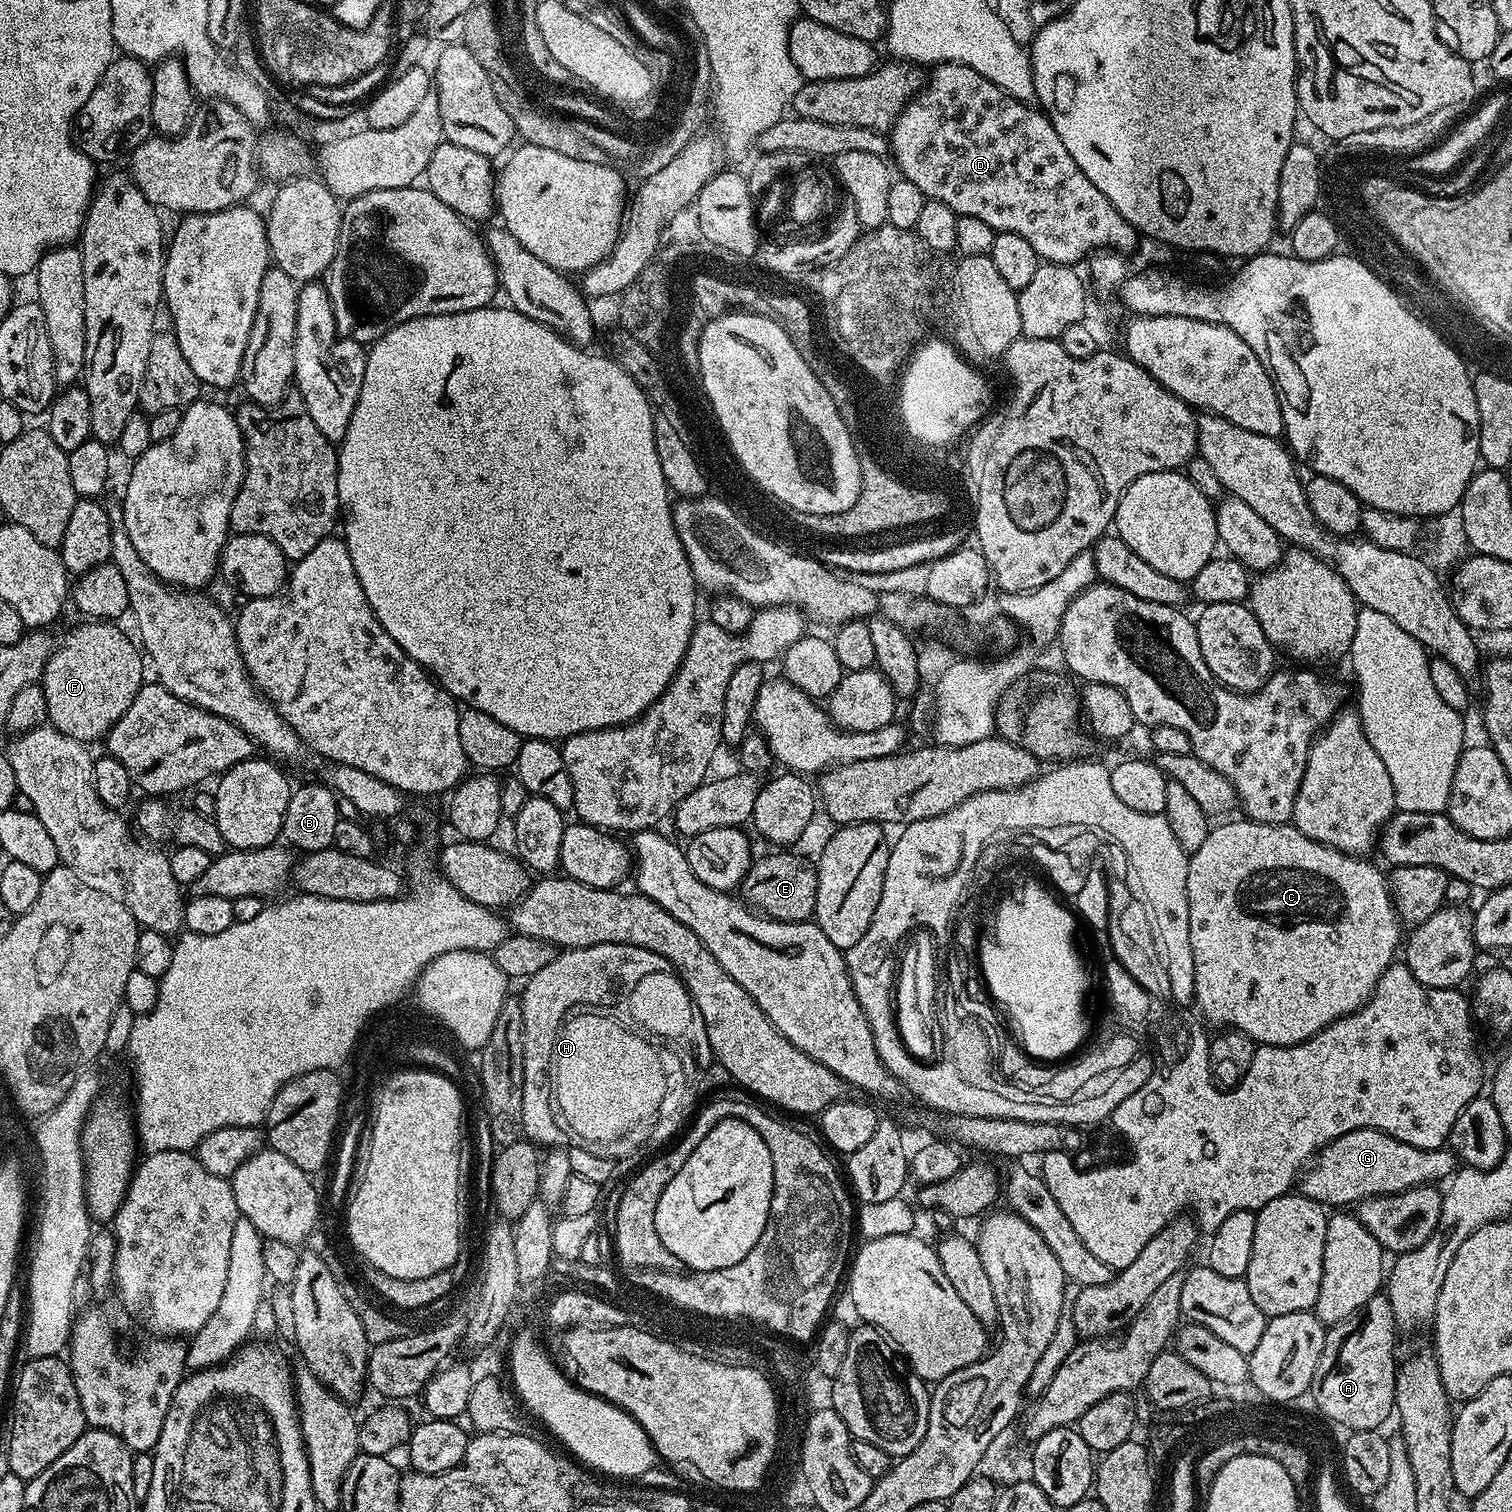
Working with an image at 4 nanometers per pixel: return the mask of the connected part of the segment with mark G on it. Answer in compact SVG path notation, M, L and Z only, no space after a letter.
M1359 1128L1342 1134L1337 1140L1331 1140L1325 1148L1317 1151L1314 1159L1307 1165L1306 1171L1299 1177L1298 1192L1299 1195L1323 1204L1329 1209L1340 1210L1345 1206L1355 1206L1371 1196L1389 1196L1440 1182L1436 1180L1447 1181L1457 1168L1458 1157L1447 1147L1419 1148L1386 1134L1383 1128Z

